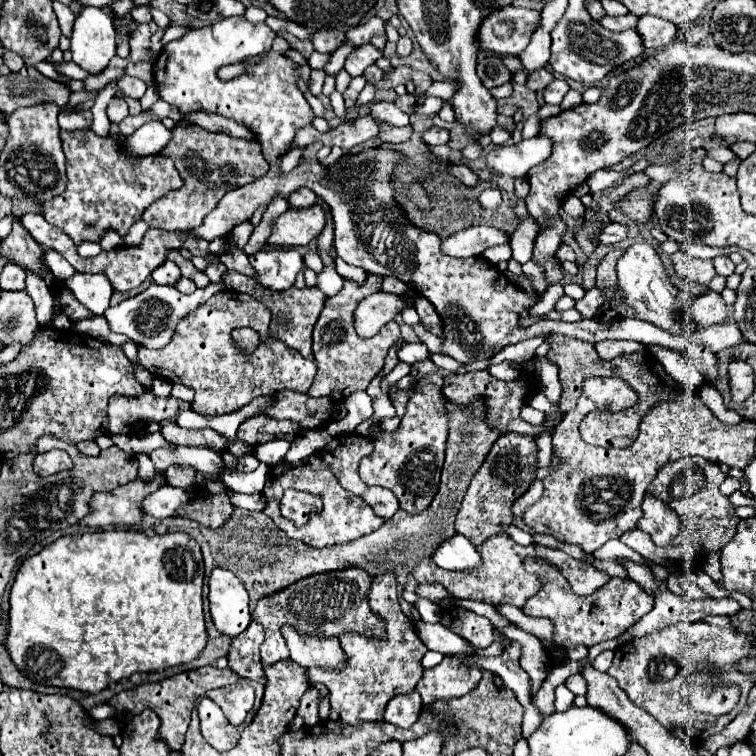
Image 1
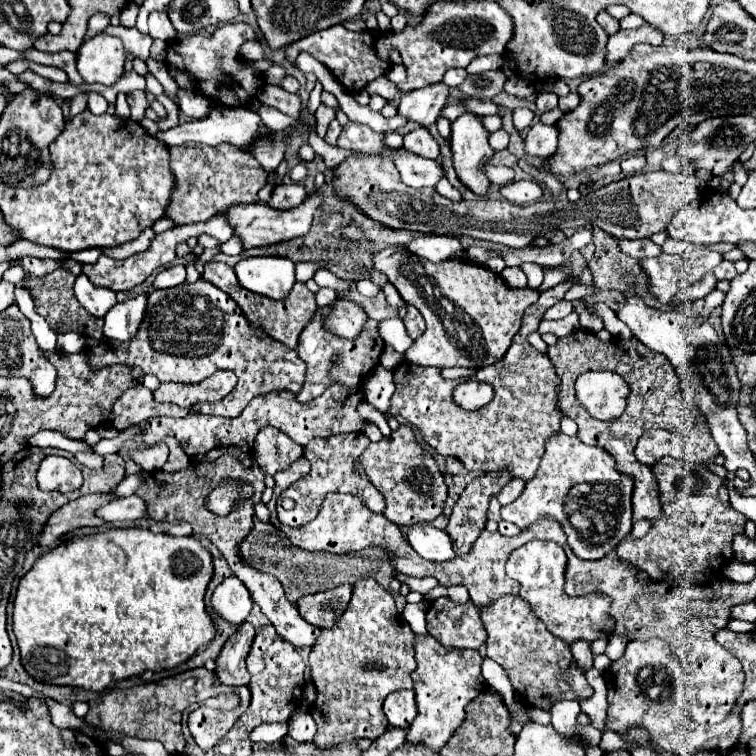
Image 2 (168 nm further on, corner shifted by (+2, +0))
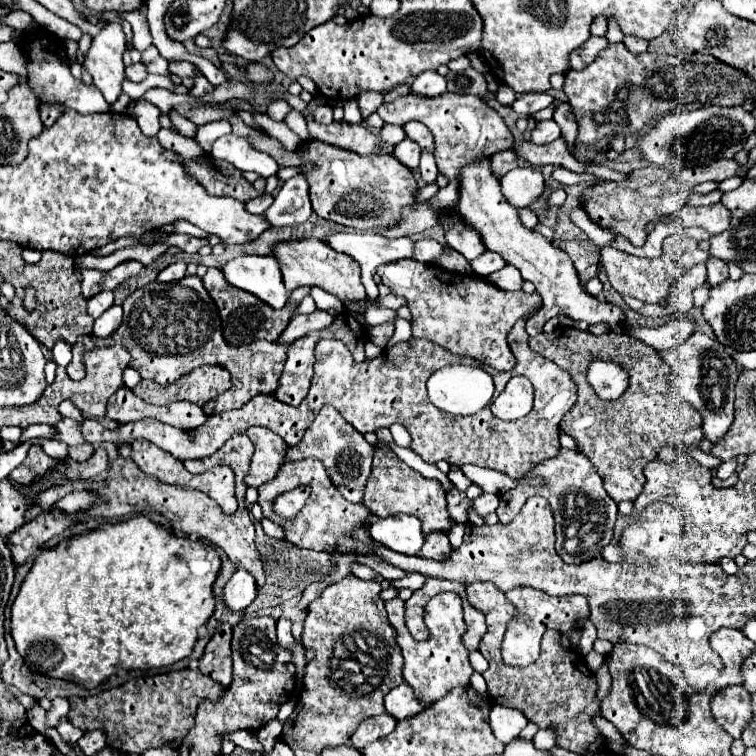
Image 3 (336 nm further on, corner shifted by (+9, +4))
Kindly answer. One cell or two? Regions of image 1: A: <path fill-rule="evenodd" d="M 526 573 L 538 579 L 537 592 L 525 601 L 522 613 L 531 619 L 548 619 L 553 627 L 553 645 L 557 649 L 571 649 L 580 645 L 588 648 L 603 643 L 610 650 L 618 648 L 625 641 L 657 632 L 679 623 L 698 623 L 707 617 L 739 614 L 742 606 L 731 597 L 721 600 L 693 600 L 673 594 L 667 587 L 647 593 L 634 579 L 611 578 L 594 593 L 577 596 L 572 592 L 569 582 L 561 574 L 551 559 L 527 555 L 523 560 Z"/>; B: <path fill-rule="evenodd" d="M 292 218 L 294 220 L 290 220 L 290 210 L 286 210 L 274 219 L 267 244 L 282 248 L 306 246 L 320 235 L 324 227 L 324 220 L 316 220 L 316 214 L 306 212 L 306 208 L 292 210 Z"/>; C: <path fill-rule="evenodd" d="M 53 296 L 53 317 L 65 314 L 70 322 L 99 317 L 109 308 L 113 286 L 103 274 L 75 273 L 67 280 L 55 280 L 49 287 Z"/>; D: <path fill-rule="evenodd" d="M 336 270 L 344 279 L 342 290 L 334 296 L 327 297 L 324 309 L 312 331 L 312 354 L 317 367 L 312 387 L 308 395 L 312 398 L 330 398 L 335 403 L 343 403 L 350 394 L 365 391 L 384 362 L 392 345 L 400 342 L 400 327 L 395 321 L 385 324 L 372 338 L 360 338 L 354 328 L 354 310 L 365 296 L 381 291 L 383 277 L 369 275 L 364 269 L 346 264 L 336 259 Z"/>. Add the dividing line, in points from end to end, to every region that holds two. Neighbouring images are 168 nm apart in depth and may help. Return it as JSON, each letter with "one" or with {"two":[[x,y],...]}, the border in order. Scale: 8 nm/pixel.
{"A":{"two":[[651,593],[653,603],[649,610],[616,638],[607,639],[603,643]]},"B":"one","C":{"two":[[62,281],[68,286],[71,293],[93,314]]},"D":{"two":[[368,274],[364,283],[348,278],[344,279]]}}

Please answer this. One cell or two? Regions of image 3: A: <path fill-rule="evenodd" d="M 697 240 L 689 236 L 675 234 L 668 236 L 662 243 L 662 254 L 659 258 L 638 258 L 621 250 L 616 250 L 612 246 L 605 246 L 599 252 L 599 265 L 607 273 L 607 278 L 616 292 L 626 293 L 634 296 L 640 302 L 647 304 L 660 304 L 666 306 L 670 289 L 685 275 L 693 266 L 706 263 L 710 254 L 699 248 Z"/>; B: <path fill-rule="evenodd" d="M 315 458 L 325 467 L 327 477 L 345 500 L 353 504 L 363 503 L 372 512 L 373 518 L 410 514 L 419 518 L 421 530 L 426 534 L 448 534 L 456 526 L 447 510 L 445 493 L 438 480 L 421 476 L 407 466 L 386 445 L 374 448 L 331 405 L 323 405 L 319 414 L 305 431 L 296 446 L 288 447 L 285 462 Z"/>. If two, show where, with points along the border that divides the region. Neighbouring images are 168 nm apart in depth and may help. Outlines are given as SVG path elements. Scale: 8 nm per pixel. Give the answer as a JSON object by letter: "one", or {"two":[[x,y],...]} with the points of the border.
{"A":"one","B":{"two":[[375,448],[368,475],[362,502]]}}

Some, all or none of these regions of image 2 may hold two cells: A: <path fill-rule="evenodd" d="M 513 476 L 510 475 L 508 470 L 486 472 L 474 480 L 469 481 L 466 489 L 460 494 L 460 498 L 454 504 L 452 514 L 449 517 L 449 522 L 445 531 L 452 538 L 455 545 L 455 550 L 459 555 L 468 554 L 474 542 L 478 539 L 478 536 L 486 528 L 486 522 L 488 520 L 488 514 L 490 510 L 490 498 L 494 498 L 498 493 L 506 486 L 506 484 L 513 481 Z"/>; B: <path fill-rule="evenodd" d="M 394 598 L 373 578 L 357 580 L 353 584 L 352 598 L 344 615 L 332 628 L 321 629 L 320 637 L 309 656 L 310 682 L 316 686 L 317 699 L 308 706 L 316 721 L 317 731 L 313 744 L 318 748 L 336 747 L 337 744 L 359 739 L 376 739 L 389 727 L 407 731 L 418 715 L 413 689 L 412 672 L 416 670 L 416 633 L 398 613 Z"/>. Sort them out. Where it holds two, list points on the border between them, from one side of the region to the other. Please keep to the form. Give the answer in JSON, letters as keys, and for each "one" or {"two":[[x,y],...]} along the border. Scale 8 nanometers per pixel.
{"A":"one","B":{"two":[[412,689],[404,688],[393,691],[383,701],[382,711],[389,726]]}}

